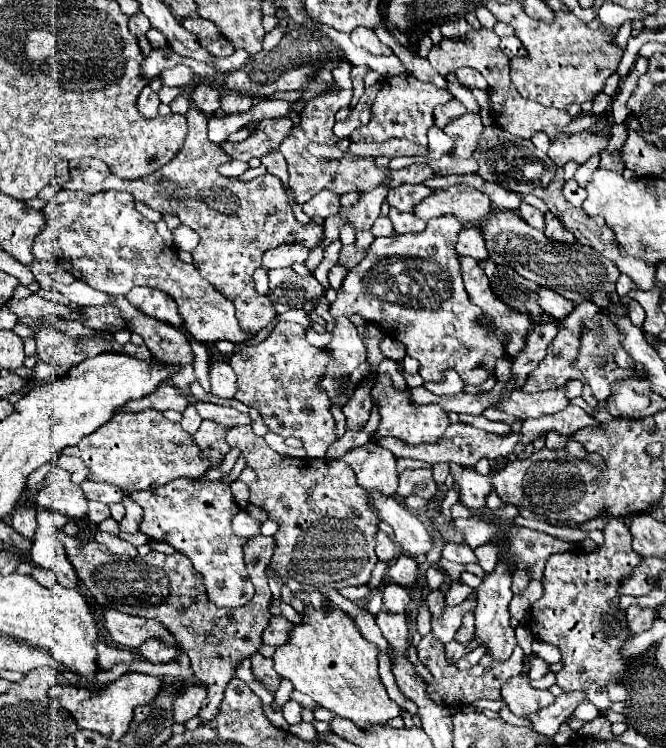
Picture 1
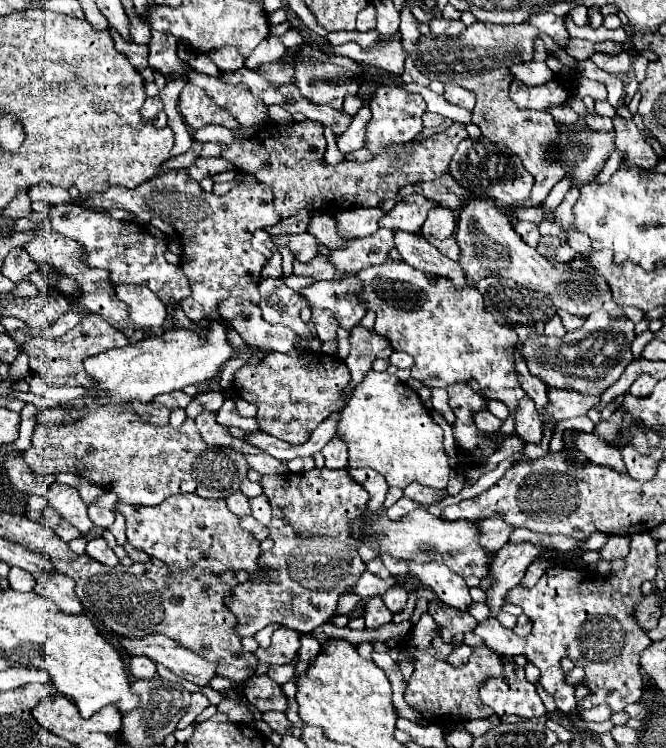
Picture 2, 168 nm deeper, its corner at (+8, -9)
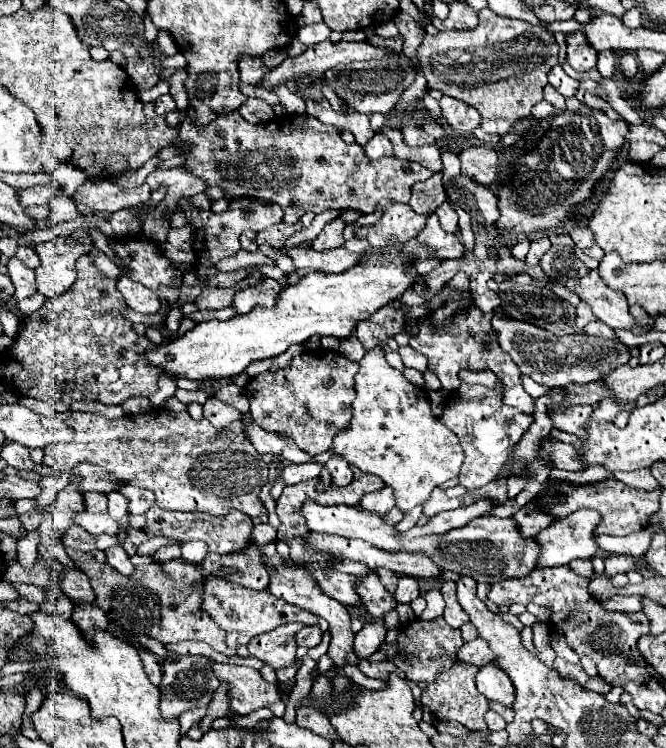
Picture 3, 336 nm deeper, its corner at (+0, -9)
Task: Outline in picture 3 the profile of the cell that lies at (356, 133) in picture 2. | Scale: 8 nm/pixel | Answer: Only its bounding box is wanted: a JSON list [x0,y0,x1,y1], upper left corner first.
[363,137,393,159]

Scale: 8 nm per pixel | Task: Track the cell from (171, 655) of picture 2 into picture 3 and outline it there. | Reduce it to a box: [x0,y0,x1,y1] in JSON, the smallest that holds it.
[213,663,279,715]

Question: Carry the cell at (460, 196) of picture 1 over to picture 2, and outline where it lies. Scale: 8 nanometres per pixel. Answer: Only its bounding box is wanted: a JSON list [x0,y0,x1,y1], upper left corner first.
[379,195,433,233]

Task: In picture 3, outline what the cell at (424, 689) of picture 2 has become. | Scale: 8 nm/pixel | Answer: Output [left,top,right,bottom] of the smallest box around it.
[421,661,489,731]

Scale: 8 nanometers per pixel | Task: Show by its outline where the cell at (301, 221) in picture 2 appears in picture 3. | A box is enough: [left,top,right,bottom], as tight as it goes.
[255,221,303,249]

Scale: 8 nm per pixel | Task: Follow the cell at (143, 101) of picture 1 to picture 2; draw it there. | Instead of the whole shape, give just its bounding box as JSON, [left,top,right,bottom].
[141,97,163,119]

